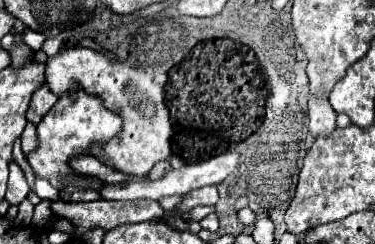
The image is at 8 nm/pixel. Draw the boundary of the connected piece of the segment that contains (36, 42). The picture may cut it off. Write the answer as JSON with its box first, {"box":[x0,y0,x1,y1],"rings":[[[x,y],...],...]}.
{"box":[23,29,45,51],"rings":[[[25,29],[25,33],[23,33],[23,39],[25,39],[25,43],[33,49],[33,51],[39,51],[41,47],[43,47],[43,43],[45,43],[45,35],[39,35],[39,33],[35,33],[35,31],[31,31],[31,29]]]}

